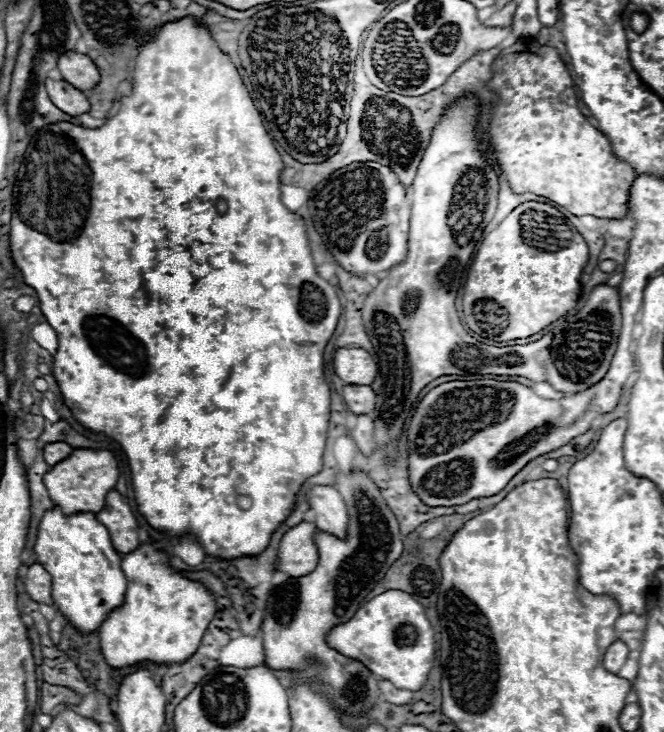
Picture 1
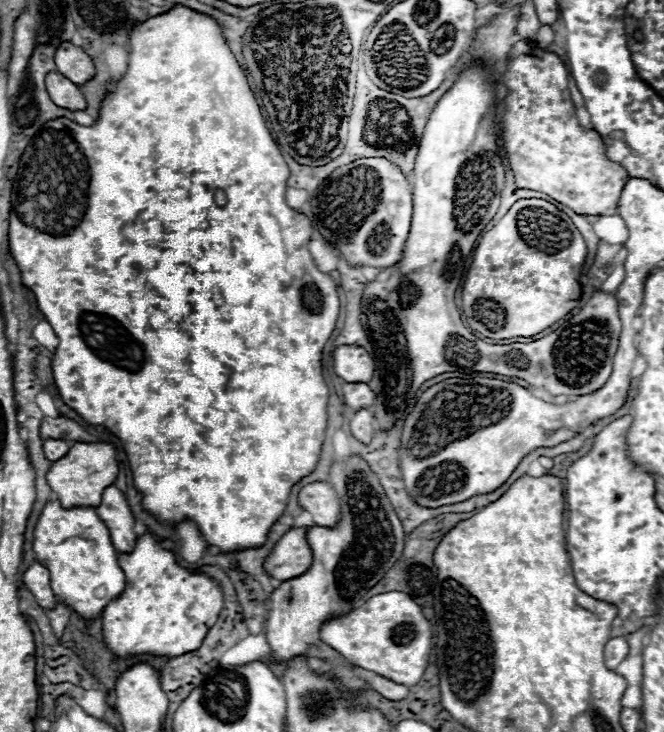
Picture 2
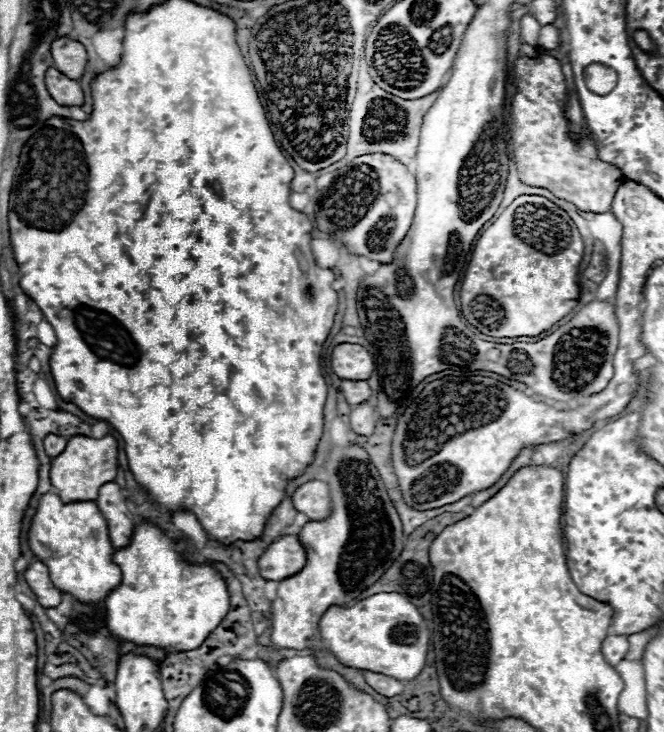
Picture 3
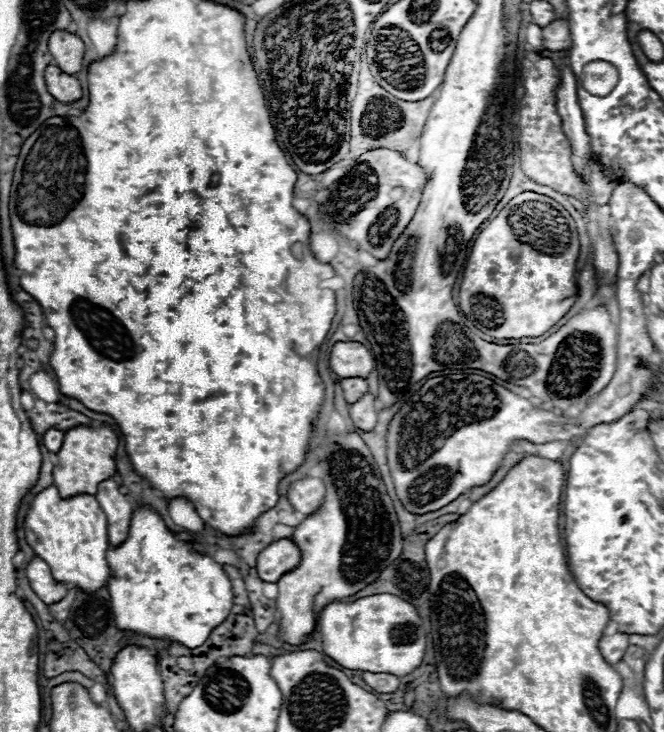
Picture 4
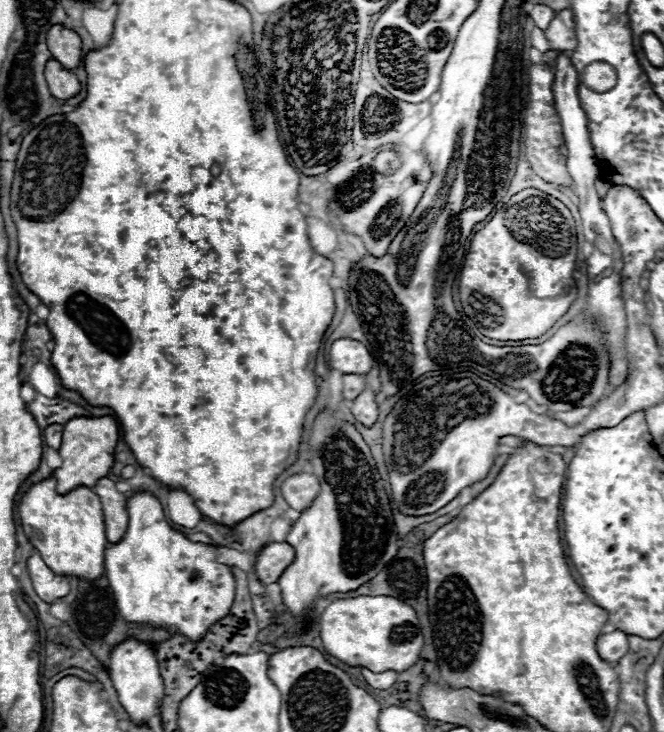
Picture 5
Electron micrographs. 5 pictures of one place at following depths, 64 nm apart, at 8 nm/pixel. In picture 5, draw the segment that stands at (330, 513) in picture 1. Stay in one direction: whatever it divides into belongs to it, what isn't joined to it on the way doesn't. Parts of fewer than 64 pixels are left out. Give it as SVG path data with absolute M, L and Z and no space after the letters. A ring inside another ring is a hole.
M296 474L290 476L284 484L282 484L282 496L284 500L298 512L306 510L314 498L320 494L320 482L316 476L312 474Z

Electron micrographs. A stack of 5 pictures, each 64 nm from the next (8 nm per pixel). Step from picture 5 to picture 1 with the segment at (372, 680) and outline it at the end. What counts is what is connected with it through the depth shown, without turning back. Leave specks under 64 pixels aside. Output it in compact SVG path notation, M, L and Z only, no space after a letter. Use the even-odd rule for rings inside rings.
M380 680L378 686L380 686L380 692L382 692L384 700L390 702L390 704L404 706L404 704L410 704L410 702L412 702L412 692L410 692L410 690L398 690L398 688L394 688L394 684L388 682L388 680Z

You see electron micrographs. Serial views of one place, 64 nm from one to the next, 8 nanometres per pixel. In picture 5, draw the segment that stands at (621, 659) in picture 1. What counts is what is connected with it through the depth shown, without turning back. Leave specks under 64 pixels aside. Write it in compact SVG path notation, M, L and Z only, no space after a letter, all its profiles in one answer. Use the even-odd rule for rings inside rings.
M620 630L612 634L600 634L596 640L596 650L602 656L602 660L616 664L628 650L628 636Z

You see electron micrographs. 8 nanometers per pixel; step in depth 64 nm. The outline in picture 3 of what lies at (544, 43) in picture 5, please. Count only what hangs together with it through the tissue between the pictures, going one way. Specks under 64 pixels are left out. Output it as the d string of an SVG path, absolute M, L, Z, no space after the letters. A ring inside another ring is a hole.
M526 14L522 16L520 20L520 34L522 34L522 40L530 46L538 46L538 32L540 32L540 24L538 20L532 16L532 14Z

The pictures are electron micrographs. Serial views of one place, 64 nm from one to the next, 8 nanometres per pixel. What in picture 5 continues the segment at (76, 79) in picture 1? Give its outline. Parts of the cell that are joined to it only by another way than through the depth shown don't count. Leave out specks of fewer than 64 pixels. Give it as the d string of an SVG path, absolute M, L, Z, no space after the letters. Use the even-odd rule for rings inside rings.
M56 24L54 28L50 28L46 42L48 42L48 48L50 48L54 60L58 60L64 70L72 70L80 64L82 40L74 30L68 30L68 28Z

